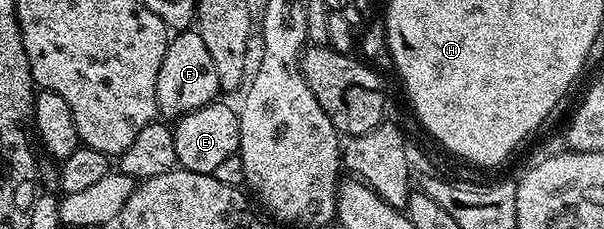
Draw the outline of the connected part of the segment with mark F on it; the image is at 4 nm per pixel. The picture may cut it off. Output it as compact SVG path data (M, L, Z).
M183 30L172 35L167 42L165 62L161 62L161 70L157 74L159 116L174 122L193 110L204 108L219 95L217 69L214 68L213 58L209 58L209 49L205 42L201 42L198 31Z

